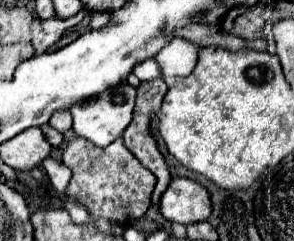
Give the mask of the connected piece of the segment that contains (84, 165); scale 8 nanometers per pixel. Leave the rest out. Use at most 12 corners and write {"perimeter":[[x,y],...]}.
{"perimeter":[[75,136],[65,194],[93,218],[145,216],[155,176],[123,138],[99,148]]}

